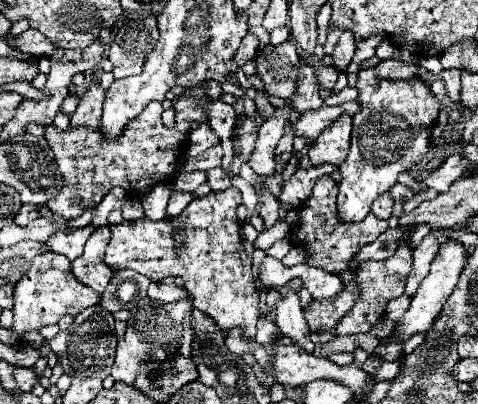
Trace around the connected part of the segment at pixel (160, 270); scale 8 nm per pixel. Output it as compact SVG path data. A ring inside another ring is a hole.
M227 188L193 198L181 216L171 220L137 220L111 226L111 240L105 262L111 268L131 268L153 282L167 276L181 276L185 288L195 296L195 308L209 314L223 332L239 328L245 338L255 338L259 318L259 294L255 288L251 258L245 254L235 210L241 204L241 192ZM183 232L185 242L177 246L175 236Z

